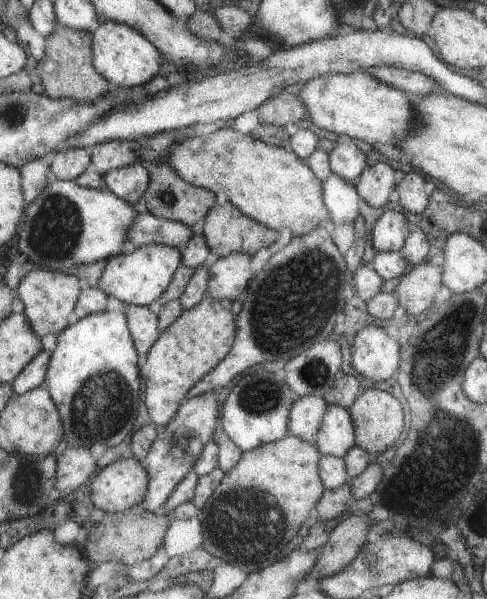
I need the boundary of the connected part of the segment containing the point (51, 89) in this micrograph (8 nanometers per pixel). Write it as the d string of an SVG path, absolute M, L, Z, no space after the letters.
M53 25L51 35L44 38L43 57L35 65L39 74L43 94L51 99L71 99L77 103L91 103L101 95L107 95L111 85L105 81L91 65L90 31L87 29L69 29Z

